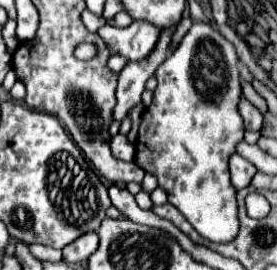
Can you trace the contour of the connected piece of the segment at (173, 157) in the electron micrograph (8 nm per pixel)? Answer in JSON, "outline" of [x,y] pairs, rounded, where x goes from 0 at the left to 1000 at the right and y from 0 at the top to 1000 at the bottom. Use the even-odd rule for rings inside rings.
{"outline":[[[700,85],[643,181],[563,256],[570,322],[556,337],[549,389],[520,404],[513,456],[491,522],[491,611],[570,663],[570,693],[606,715],[606,744],[693,826],[693,841],[751,893],[838,893],[859,863],[859,759],[852,700],[830,678],[823,574],[852,559],[852,537],[881,522],[881,441],[859,419],[859,374],[874,367],[859,211],[830,152],[816,152],[787,107],[751,85]]]}

